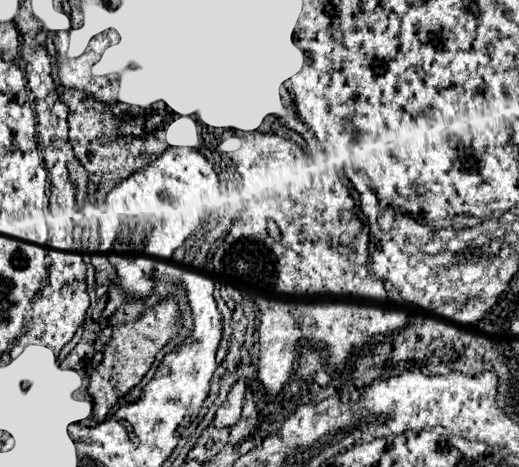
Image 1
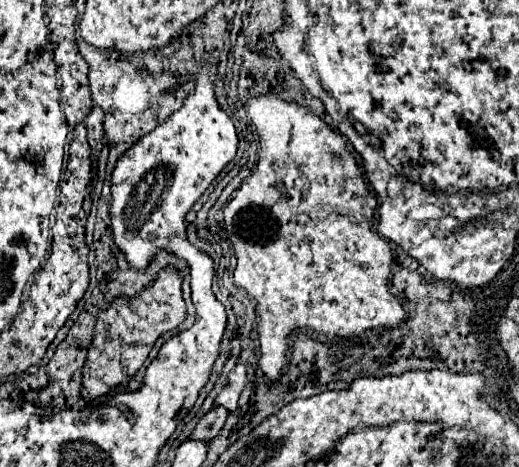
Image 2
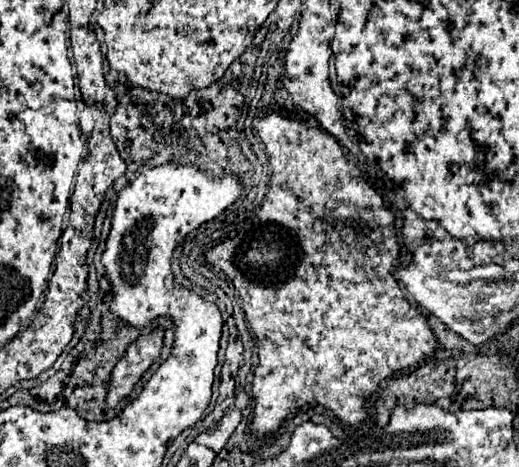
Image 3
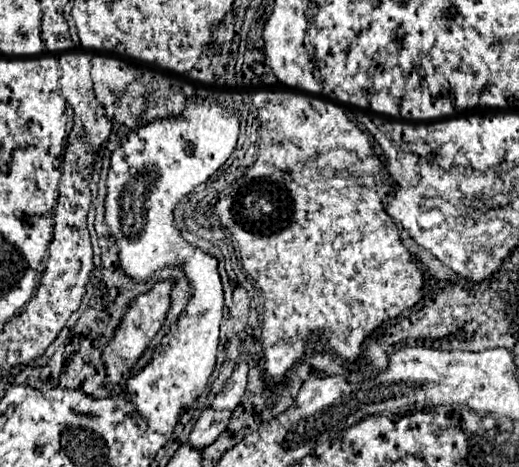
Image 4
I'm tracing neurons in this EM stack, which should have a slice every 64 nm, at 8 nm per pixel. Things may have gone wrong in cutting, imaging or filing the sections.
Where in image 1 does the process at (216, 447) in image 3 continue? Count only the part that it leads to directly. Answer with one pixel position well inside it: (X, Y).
(227, 416)

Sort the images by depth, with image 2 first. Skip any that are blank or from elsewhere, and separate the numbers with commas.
2, 1, 4, 3

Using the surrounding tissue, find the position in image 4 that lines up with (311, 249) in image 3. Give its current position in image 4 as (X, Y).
(304, 198)

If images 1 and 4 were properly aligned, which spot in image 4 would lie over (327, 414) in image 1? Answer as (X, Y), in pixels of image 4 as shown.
(333, 387)

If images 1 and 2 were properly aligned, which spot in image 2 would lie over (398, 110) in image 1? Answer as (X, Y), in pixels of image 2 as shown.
(418, 85)

